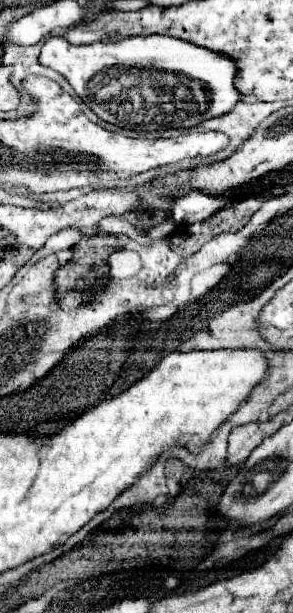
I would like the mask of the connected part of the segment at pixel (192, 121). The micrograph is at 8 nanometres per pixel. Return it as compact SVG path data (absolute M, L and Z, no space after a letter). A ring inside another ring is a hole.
M52 36L42 46L40 64L62 74L84 104L96 112L98 118L130 130L170 130L170 128L192 128L200 122L230 112L240 100L234 88L236 64L228 56L220 56L212 50L182 42L168 36L132 36L120 42L94 42L94 44L68 44L62 36Z

